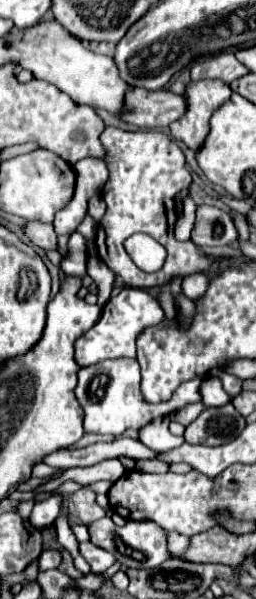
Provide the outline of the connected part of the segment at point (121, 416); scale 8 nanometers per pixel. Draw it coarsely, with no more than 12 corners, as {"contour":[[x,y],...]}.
{"contour":[[135,359],[81,369],[85,433],[119,437],[201,401],[201,379],[141,403]]}

